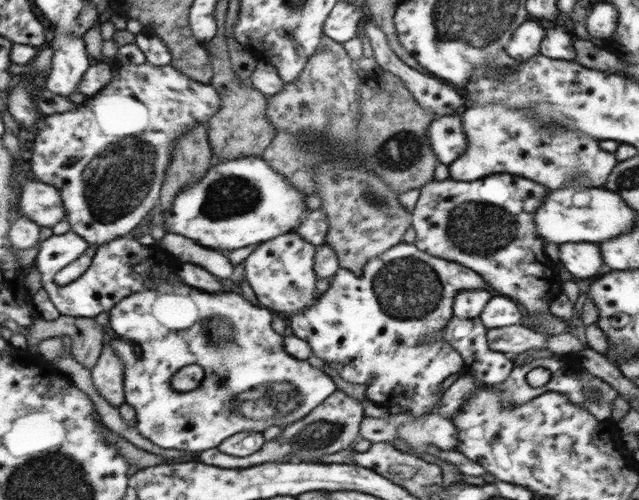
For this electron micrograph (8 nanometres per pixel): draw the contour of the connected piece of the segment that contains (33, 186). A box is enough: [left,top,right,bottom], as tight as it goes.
[19,176,66,228]

